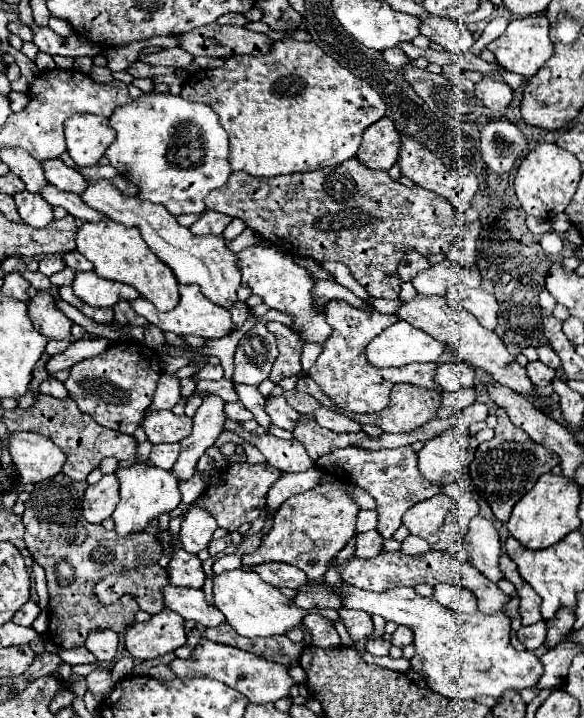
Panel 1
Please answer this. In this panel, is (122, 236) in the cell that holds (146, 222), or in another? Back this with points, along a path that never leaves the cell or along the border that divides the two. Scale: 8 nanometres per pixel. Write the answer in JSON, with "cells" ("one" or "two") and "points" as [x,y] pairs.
{"cells":"two","points":[[109,218],[122,223],[126,227],[137,227],[140,230],[142,239],[146,241],[154,255],[157,255],[158,259],[161,259],[172,271]]}

